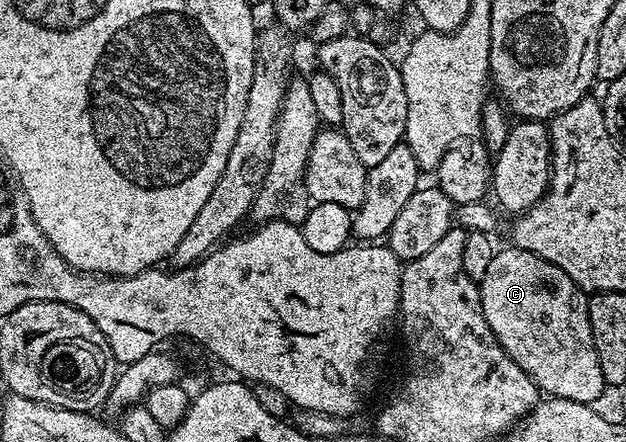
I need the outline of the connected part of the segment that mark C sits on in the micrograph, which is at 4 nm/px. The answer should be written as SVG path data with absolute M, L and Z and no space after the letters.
M497 248L490 259L486 275L479 281L482 315L490 325L490 331L498 343L530 377L541 394L558 399L570 399L574 403L592 405L606 392L602 363L598 363L598 351L594 351L594 335L590 331L588 297L578 288L574 279L566 275L554 263L542 259L525 249Z

